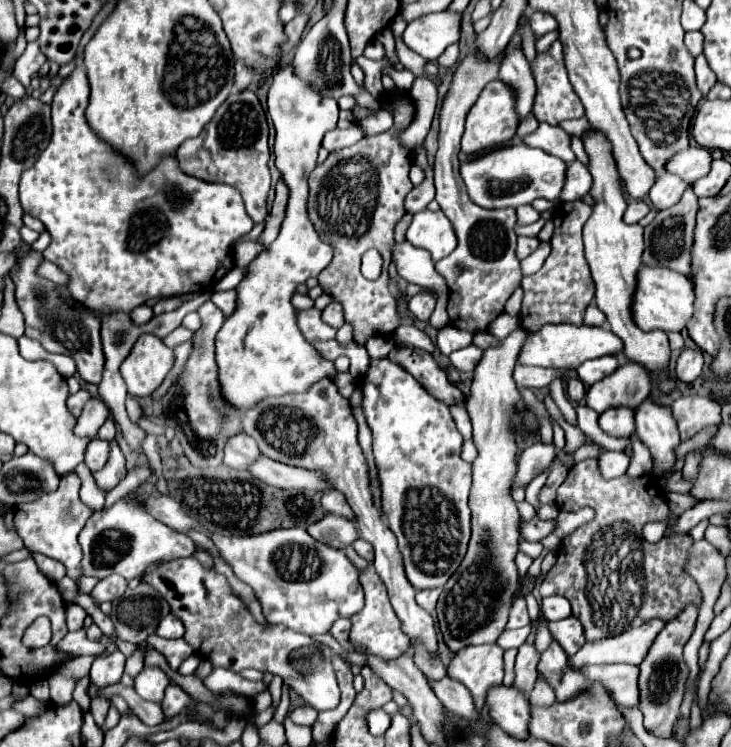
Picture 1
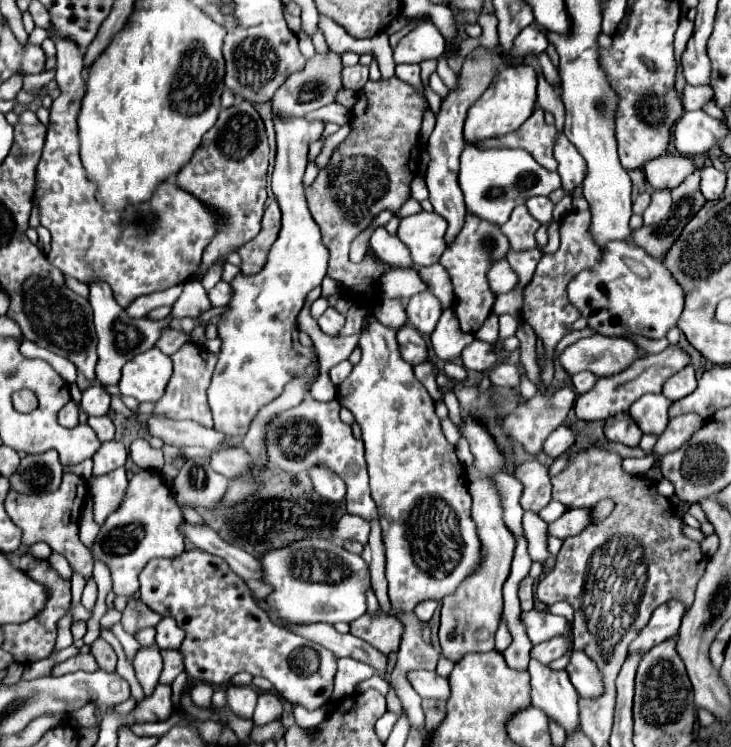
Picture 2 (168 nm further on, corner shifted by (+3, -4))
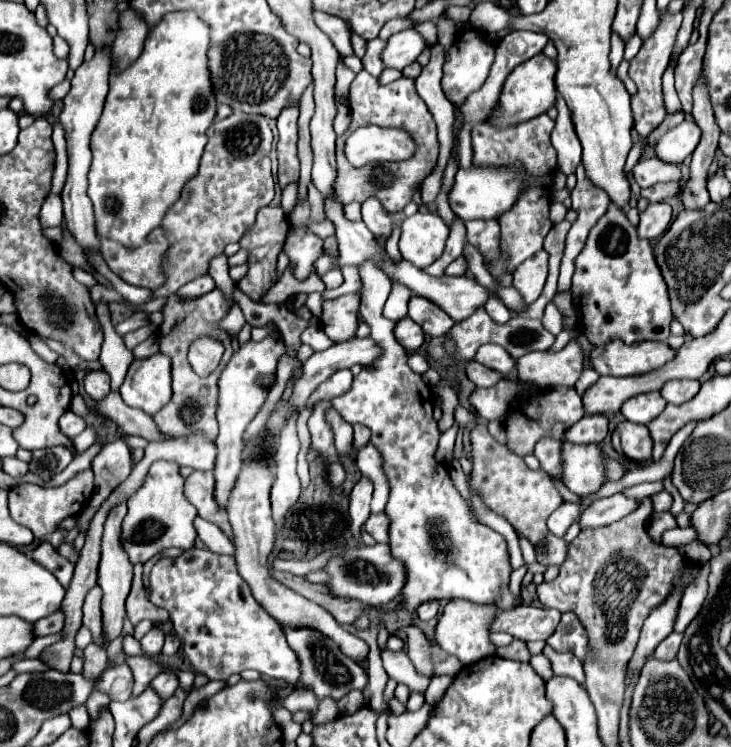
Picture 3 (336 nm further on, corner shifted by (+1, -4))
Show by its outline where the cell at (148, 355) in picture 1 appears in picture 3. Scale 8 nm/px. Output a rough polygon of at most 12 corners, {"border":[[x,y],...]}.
{"border":[[133,360],[125,404],[157,414],[171,400],[171,360]]}

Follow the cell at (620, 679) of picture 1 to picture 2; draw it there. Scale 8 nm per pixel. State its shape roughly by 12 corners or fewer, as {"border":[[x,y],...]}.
{"border":[[583,652],[567,674],[583,698],[603,696],[603,676]]}

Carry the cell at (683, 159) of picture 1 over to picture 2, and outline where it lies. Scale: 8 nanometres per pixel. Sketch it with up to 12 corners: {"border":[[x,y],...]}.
{"border":[[671,152],[643,168],[649,186],[673,190],[695,170],[693,158]]}

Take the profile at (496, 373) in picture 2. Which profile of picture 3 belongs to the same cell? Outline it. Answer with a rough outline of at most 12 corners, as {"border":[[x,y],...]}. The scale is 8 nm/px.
{"border":[[477,360],[465,364],[467,378],[481,388],[489,388],[503,374],[485,368]]}

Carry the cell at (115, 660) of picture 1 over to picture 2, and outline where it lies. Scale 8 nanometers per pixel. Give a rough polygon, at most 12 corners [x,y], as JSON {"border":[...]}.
{"border":[[97,638],[91,652],[101,670],[115,672],[117,656],[105,640]]}

